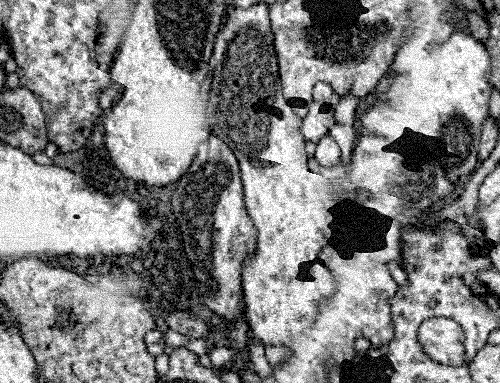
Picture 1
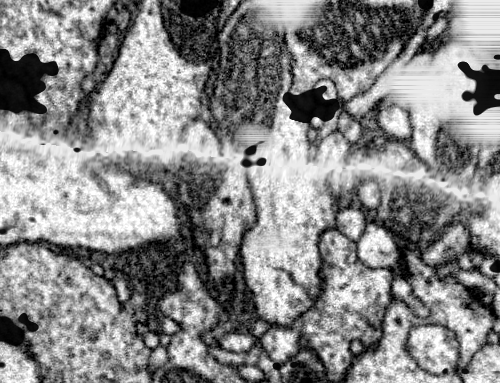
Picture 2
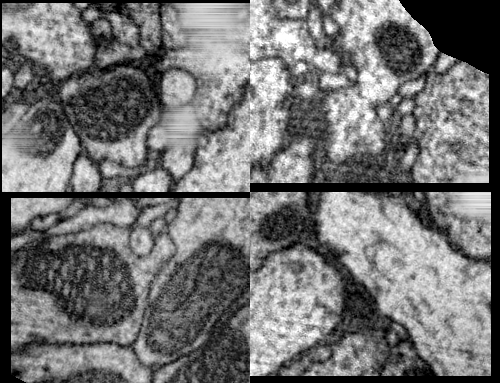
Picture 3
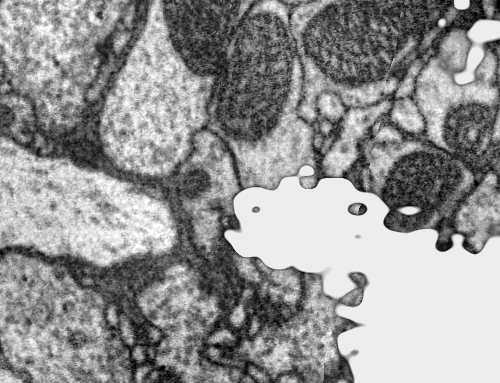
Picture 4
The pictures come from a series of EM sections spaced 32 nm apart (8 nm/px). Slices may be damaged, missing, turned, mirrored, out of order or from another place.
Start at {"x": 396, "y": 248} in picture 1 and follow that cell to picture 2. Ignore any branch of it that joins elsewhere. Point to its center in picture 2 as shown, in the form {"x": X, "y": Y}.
{"x": 378, "y": 249}

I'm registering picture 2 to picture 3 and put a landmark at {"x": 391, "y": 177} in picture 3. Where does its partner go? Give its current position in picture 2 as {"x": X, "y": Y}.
{"x": 128, "y": 273}

